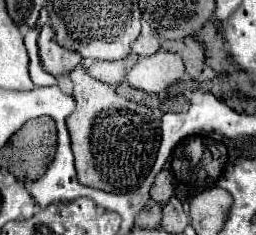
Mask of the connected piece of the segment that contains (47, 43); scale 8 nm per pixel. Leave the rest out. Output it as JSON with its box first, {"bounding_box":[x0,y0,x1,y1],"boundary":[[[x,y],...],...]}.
{"bounding_box":[37,26,81,76],"boundary":[[[43,26],[37,38],[37,46],[39,46],[39,58],[41,58],[41,66],[43,70],[47,70],[53,76],[61,76],[61,74],[69,74],[75,66],[81,64],[81,56],[77,52],[65,50],[61,48],[55,38],[53,38],[53,28],[51,26]]]}

